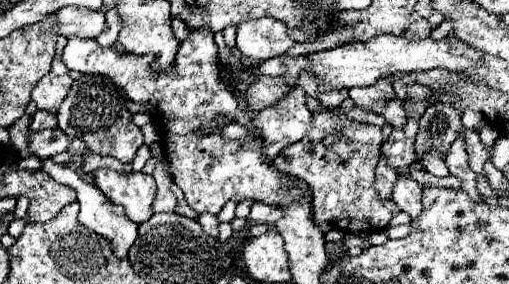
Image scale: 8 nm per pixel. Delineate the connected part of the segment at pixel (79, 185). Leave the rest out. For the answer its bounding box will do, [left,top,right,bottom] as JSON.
[42,159,138,259]

